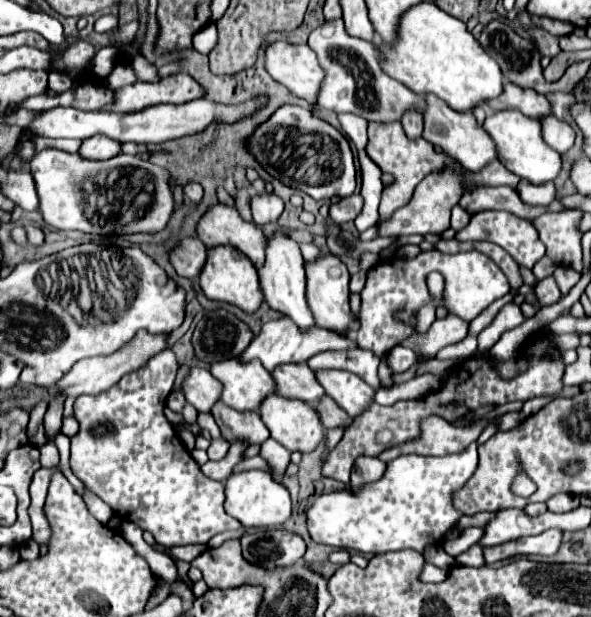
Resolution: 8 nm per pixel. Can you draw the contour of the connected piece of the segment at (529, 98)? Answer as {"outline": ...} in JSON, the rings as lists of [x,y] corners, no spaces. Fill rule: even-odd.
{"outline":[[[511,82],[505,84],[501,98],[495,98],[493,102],[487,102],[487,104],[495,110],[509,110],[509,108],[519,110],[525,116],[535,118],[535,120],[553,114],[553,108],[551,108],[551,102],[547,100],[547,96],[537,94],[535,90],[529,90],[529,88],[513,86]]]}

